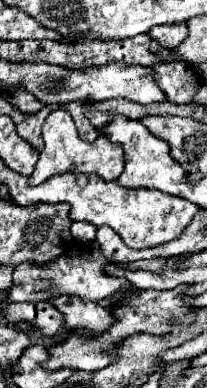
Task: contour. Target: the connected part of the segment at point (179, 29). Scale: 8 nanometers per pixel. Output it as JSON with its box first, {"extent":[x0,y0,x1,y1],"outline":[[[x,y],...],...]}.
{"extent":[149,22,187,50],"outline":[[[187,22],[171,24],[171,26],[153,26],[149,36],[155,38],[161,46],[173,50],[187,38]]]}

